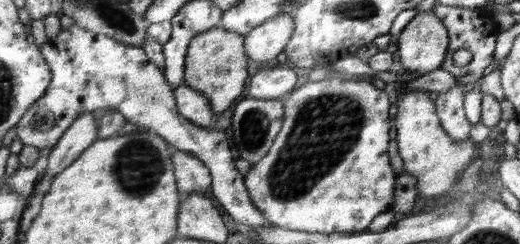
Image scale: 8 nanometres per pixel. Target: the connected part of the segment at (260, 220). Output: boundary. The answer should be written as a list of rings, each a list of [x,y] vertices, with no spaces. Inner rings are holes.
[[[70,26],[60,36],[49,39],[41,48],[51,63],[54,78],[46,96],[26,113],[17,126],[20,140],[28,146],[56,148],[76,117],[98,108],[116,108],[130,124],[146,128],[177,150],[196,155],[211,173],[211,191],[233,220],[249,227],[276,227],[252,203],[244,176],[236,168],[224,131],[210,130],[190,122],[175,106],[175,93],[163,69],[147,58],[143,47],[122,43],[111,35],[84,27]]]

